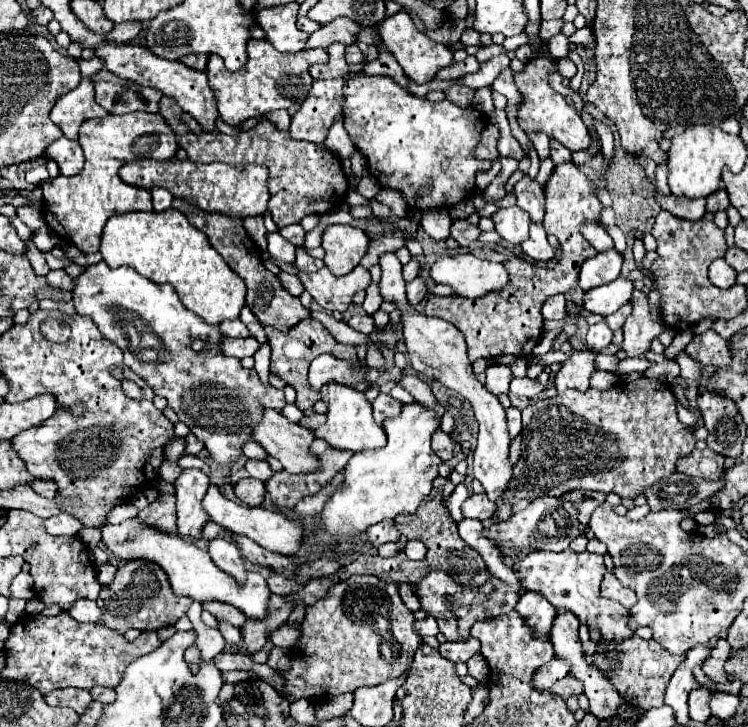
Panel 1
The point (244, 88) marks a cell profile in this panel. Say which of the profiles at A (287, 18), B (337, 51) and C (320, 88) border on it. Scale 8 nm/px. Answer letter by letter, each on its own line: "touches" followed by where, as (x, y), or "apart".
A: touches (281, 51)
B: touches (309, 72)
C: touches (308, 92)

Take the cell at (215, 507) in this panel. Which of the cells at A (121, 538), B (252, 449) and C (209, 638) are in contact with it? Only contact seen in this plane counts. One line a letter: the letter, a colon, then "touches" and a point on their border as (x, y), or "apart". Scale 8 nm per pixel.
A: apart
B: apart
C: apart

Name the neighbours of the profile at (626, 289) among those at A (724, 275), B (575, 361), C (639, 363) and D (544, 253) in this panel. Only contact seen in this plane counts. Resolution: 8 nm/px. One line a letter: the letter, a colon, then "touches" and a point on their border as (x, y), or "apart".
A: apart
B: apart
C: apart
D: apart

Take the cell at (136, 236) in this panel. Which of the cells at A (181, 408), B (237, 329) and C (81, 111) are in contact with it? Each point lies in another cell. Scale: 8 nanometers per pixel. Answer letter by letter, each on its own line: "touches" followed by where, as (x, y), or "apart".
A: touches (162, 284)
B: touches (228, 319)
C: apart

